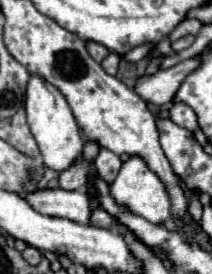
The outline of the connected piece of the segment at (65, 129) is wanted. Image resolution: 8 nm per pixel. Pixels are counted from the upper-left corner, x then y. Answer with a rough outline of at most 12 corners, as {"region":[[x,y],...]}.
{"region":[[31,75],[27,123],[45,165],[65,171],[83,137],[65,97]]}

